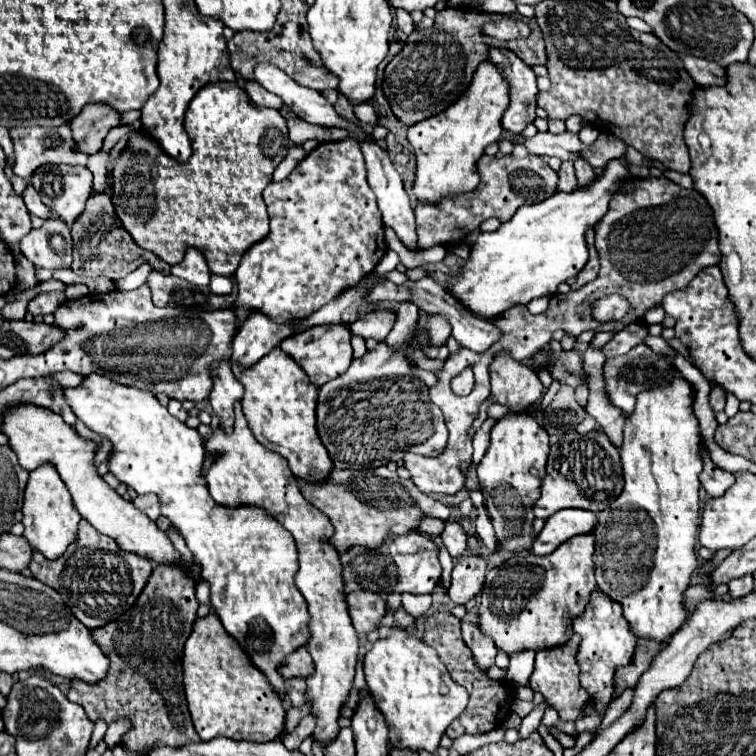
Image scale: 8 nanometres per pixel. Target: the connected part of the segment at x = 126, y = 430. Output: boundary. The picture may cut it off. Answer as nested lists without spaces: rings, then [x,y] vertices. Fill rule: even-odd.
[[[90,374],[78,388],[64,388],[66,400],[74,414],[94,432],[108,436],[114,446],[114,456],[110,458],[110,472],[136,490],[136,494],[154,492],[160,500],[160,512],[166,516],[186,540],[196,562],[202,564],[202,576],[210,584],[210,598],[216,614],[220,616],[224,628],[238,644],[250,654],[252,662],[264,672],[270,684],[284,698],[284,678],[278,674],[278,664],[296,648],[310,640],[310,614],[304,596],[294,584],[294,574],[298,570],[296,544],[288,530],[284,530],[274,516],[270,516],[260,506],[242,504],[238,508],[220,506],[208,494],[208,484],[202,478],[204,464],[204,438],[196,428],[188,428],[184,422],[174,418],[166,406],[162,406],[154,394],[142,392],[132,386],[122,386],[102,374]]]

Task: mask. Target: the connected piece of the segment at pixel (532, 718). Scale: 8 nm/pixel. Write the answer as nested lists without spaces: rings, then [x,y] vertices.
[[[546,702],[544,704],[540,704],[540,706],[534,706],[534,710],[522,720],[522,726],[520,726],[520,730],[518,730],[518,734],[520,734],[520,738],[528,738],[532,732],[536,732],[536,728],[538,728],[538,724],[540,724],[540,720],[542,720],[542,714],[544,714],[544,710],[546,710]]]

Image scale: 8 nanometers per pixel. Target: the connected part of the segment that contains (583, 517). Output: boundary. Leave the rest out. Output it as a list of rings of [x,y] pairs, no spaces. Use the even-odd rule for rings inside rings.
[[[568,508],[560,510],[558,514],[552,514],[542,532],[538,534],[532,550],[538,556],[546,556],[554,552],[562,542],[566,542],[572,536],[582,536],[582,534],[592,534],[596,528],[596,514],[578,510],[578,508]]]

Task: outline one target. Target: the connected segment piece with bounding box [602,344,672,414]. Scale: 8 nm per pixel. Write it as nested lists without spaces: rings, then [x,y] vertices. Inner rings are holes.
[[[638,344],[634,346],[628,354],[624,356],[618,356],[618,358],[610,358],[606,360],[604,364],[604,382],[606,382],[606,394],[610,396],[610,402],[624,410],[626,414],[630,414],[634,410],[634,404],[636,404],[636,394],[642,392],[642,390],[648,390],[648,388],[654,388],[654,386],[662,386],[662,384],[668,384],[672,374],[666,376],[666,380],[662,378],[664,370],[666,370],[666,362],[664,358],[660,358],[656,352],[652,352],[646,344]]]

